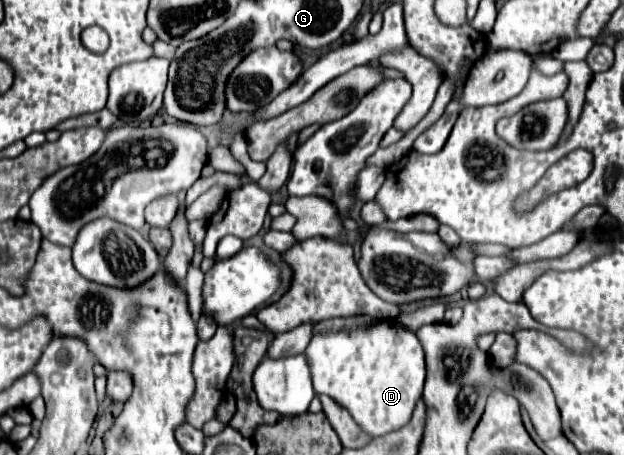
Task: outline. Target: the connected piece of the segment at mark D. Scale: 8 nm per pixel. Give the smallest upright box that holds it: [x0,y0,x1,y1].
[304,321,424,437]

